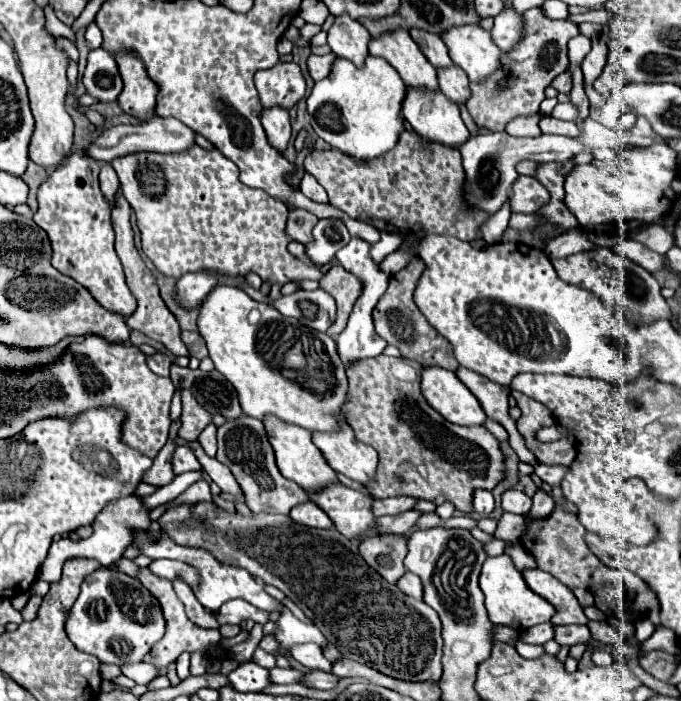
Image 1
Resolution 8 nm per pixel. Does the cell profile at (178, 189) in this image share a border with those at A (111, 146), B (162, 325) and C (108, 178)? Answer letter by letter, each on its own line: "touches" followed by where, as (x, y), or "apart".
A: touches (152, 151)
B: touches (125, 199)
C: touches (116, 174)

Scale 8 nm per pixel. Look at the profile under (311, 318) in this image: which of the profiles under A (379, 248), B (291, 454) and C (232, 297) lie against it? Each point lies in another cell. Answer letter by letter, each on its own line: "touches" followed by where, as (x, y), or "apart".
A: apart
B: apart
C: touches (296, 318)

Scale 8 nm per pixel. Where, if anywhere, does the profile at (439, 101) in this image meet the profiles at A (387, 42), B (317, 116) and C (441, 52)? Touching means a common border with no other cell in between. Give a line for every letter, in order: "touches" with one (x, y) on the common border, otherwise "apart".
A: touches (422, 86)
B: touches (402, 102)
C: apart

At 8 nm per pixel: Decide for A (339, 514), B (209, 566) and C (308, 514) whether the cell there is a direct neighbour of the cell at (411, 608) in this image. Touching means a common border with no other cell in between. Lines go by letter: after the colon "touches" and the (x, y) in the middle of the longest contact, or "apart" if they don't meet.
A: touches (343, 534)
B: touches (213, 557)
C: touches (308, 525)

